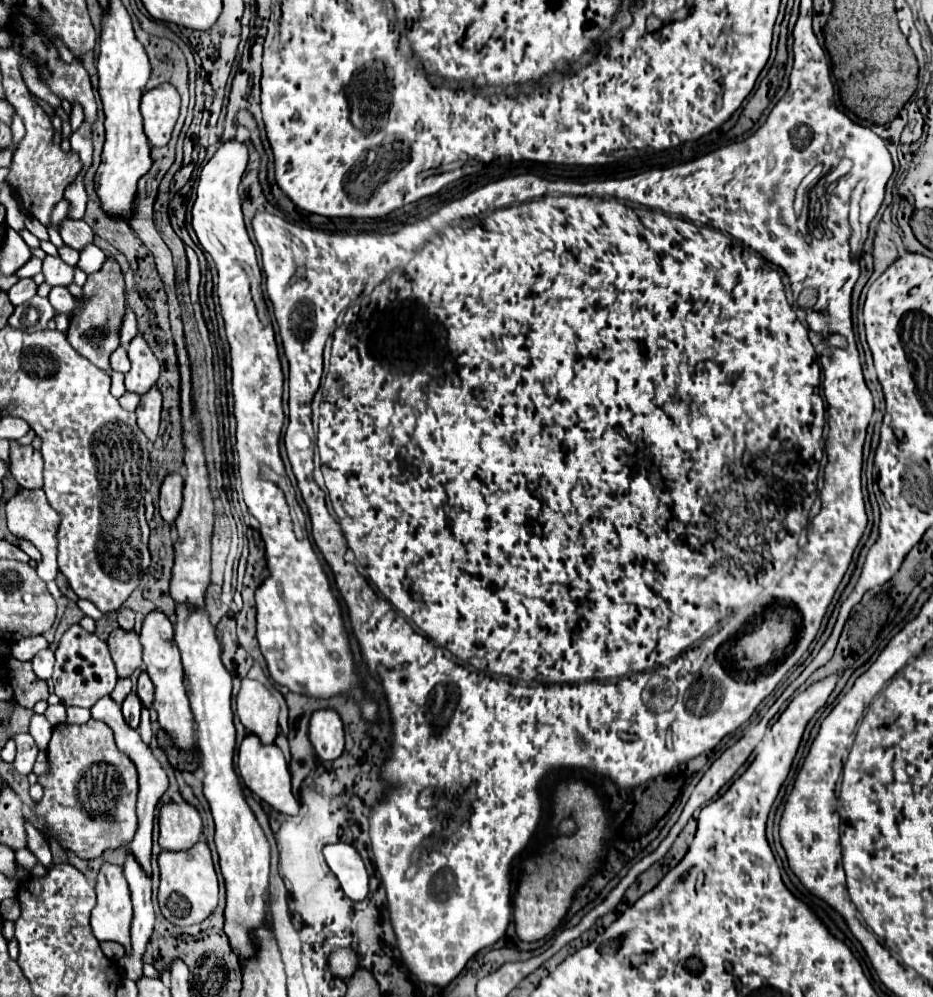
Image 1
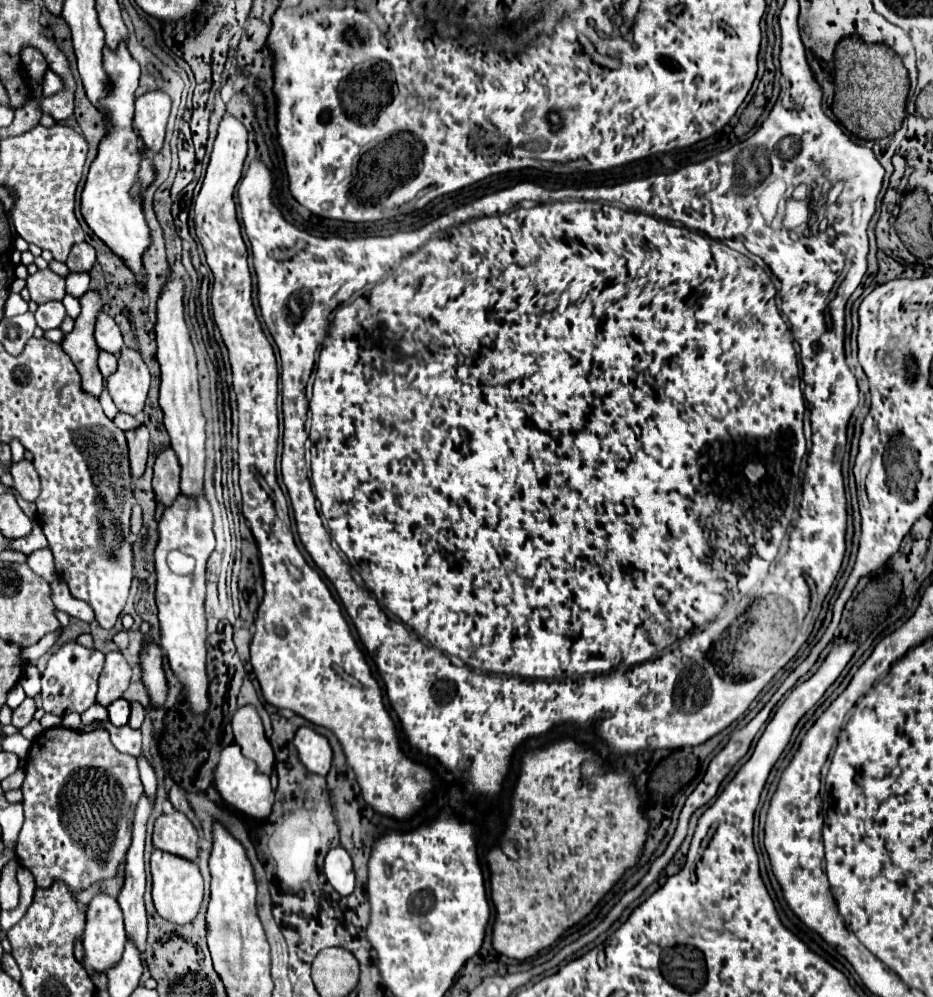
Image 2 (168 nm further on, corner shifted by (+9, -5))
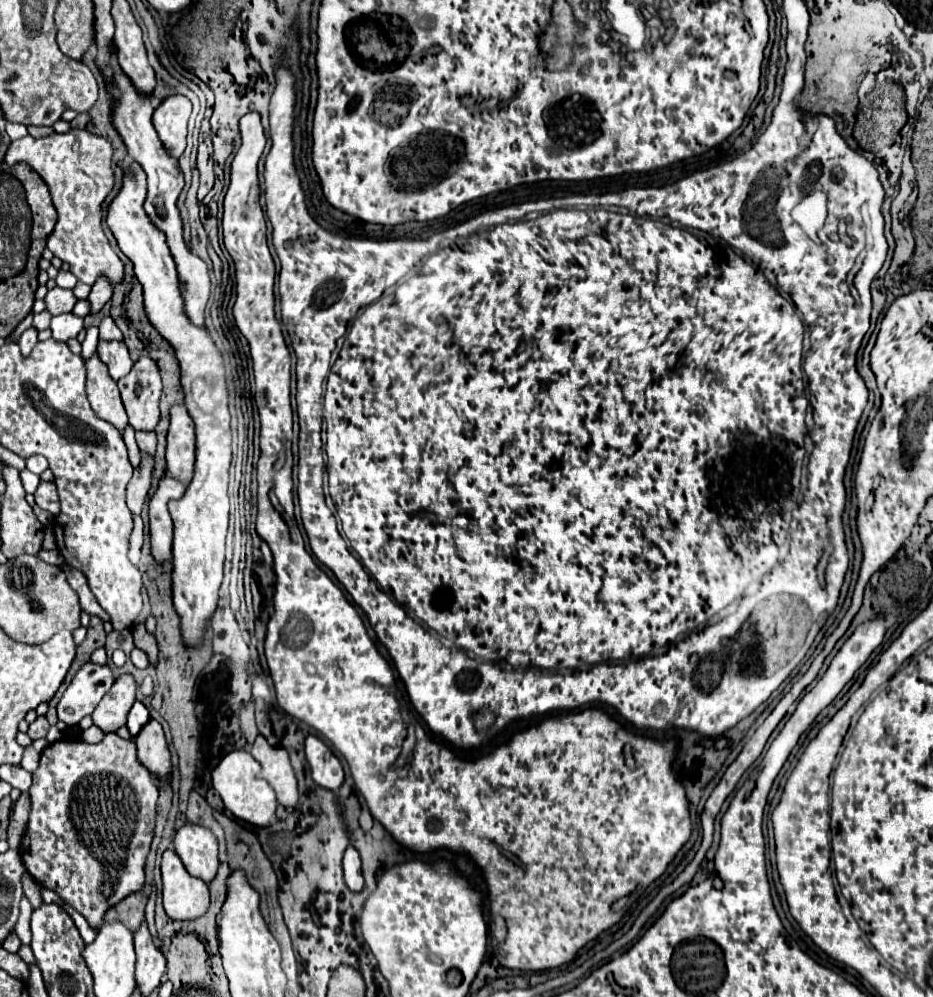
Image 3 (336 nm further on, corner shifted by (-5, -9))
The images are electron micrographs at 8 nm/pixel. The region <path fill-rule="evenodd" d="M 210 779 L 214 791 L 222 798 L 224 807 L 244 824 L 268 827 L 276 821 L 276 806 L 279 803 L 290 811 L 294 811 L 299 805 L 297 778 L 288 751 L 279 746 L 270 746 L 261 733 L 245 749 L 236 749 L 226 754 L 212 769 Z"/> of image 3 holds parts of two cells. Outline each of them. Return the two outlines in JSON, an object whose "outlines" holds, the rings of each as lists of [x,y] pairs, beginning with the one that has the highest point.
{"outlines":[[[[261,733],[246,749],[261,764],[262,778],[274,788],[277,802],[294,811],[299,805],[299,792],[288,751],[279,746],[270,746]]],[[[236,749],[226,754],[222,761],[210,773],[211,785],[220,795],[226,807],[238,821],[249,823],[256,827],[268,827],[276,821],[276,792],[262,778],[261,764],[251,756],[247,749]]]]}

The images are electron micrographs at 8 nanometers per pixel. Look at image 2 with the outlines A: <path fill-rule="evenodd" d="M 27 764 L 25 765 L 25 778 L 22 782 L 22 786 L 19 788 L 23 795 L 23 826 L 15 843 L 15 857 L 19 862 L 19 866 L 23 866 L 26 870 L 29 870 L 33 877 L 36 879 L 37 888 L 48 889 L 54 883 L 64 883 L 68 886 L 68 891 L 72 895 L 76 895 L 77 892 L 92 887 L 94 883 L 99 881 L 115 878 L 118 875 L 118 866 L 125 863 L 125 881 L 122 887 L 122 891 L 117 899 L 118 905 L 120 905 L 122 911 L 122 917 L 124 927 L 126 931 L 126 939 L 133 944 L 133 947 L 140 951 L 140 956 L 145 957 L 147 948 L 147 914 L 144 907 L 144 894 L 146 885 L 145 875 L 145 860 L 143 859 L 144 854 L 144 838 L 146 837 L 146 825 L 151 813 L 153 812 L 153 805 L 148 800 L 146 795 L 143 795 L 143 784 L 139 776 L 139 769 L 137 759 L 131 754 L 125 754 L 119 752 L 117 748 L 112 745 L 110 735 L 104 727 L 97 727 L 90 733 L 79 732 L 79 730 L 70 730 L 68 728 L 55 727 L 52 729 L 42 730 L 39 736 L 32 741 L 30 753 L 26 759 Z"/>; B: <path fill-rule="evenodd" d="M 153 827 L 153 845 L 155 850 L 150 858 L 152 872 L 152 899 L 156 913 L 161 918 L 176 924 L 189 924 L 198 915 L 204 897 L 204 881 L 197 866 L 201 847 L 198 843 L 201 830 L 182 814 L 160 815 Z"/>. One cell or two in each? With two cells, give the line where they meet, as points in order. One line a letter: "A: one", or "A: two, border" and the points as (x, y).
A: two, border (142, 794), (134, 810), (131, 840), (125, 853), (125, 862)
B: two, border (155, 849), (162, 849), (195, 863)

